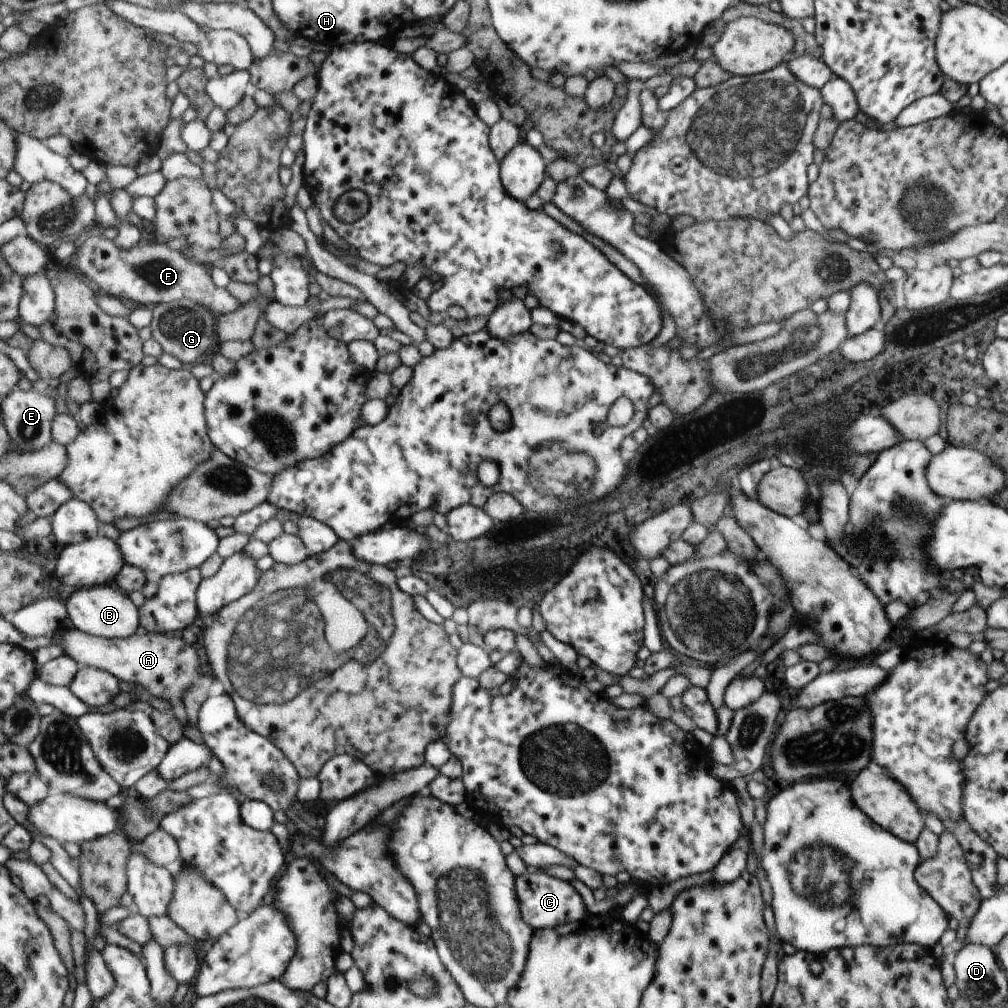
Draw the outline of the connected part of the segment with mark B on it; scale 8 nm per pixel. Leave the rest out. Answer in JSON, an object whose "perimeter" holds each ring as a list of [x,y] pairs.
{"perimeter":[[[114,583],[79,589],[65,597],[69,619],[73,628],[82,632],[106,637],[107,639],[123,639],[135,635],[141,625],[140,610],[129,596],[118,589]]]}

